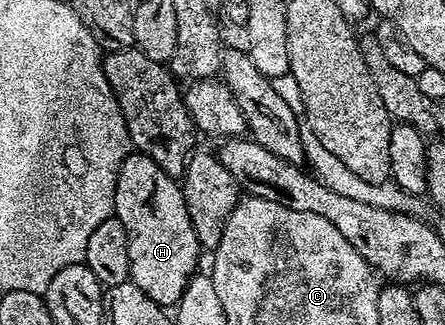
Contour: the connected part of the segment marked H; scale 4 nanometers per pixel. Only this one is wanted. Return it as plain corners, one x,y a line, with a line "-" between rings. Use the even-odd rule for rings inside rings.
139,153
127,155
116,177
114,215
120,225
124,225
124,233
128,233
129,282
144,289
144,293
148,293
148,297
152,297
152,301
159,303
163,309
173,308
180,301
191,277
199,270
200,254
198,238
192,229
188,209
184,205
179,180
169,176
151,157

